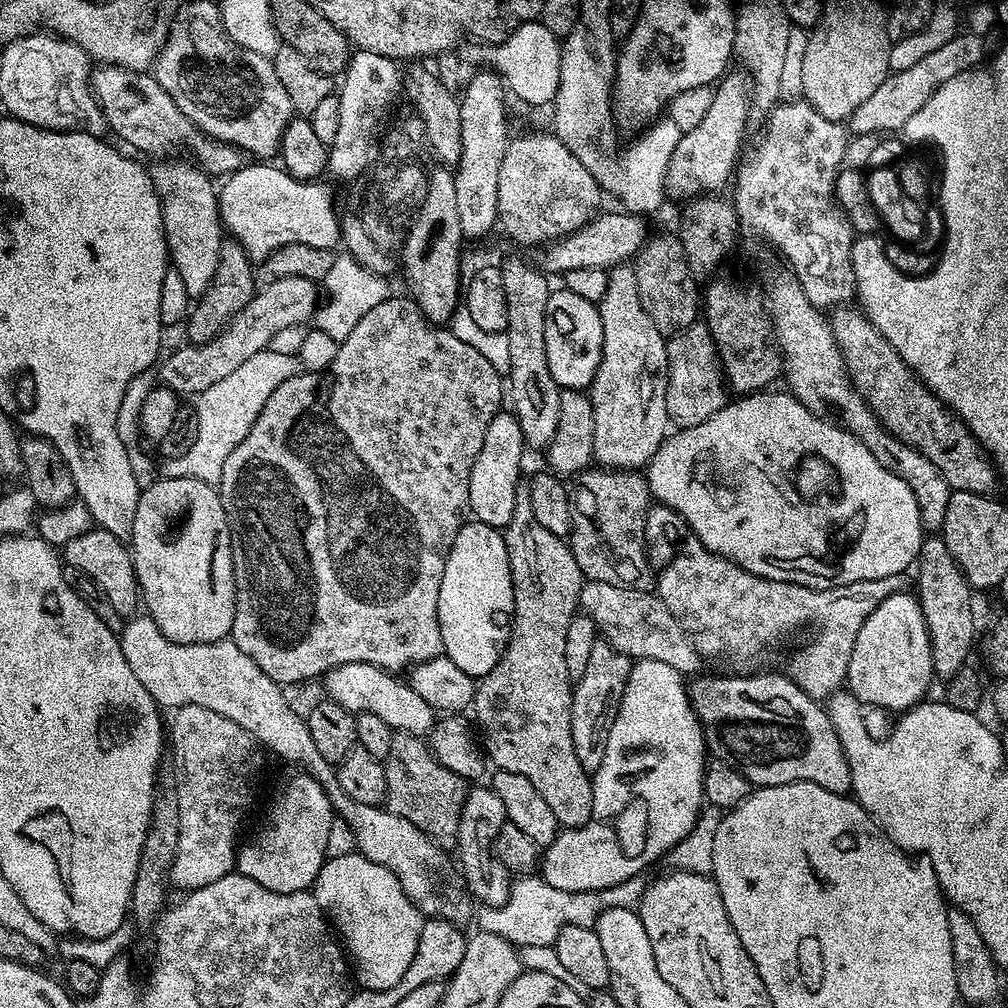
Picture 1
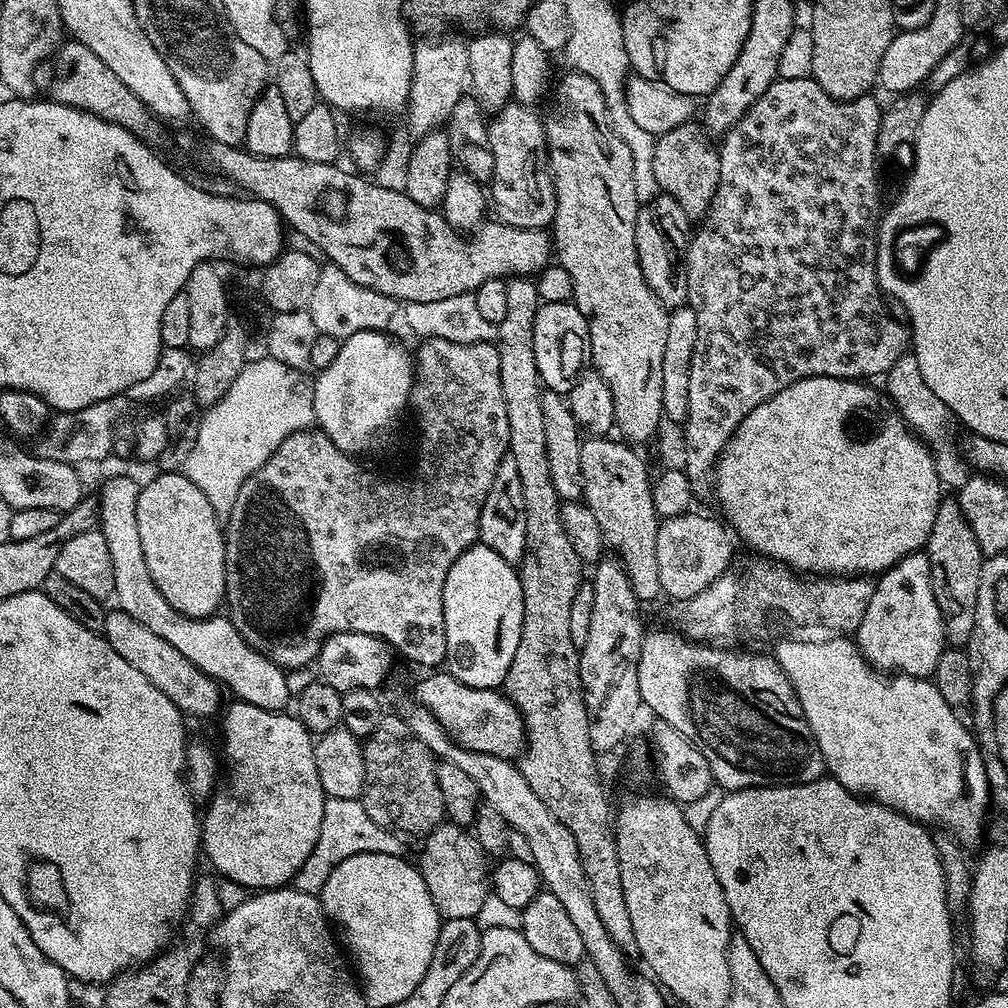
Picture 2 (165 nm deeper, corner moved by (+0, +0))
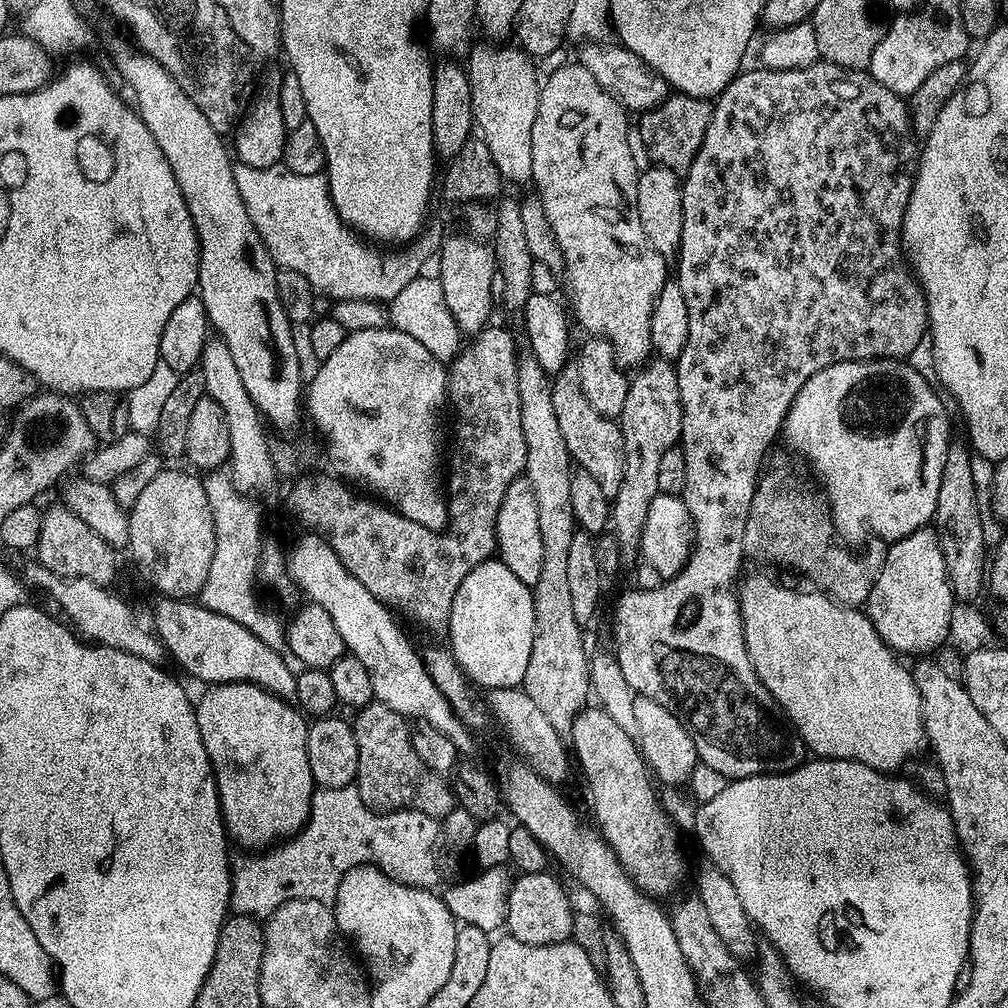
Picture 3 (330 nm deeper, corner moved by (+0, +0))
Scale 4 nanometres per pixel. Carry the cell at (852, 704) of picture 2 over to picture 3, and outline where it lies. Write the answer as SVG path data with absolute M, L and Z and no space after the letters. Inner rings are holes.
M748 580L744 589L742 584L738 592L744 622L742 648L748 651L757 678L792 719L791 727L813 757L857 760L876 772L895 773L895 768L907 765L908 756L926 744L920 692L910 682L909 671L907 674L892 650L880 641L863 611L843 607L819 591L808 591L812 592L779 588L772 580Z

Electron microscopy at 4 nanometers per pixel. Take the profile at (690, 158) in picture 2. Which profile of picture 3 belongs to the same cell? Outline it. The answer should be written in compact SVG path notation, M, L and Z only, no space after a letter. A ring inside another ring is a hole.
M672 94L658 108L639 117L640 140L648 147L653 163L673 170L686 170L698 154L710 126L714 104L711 99Z

